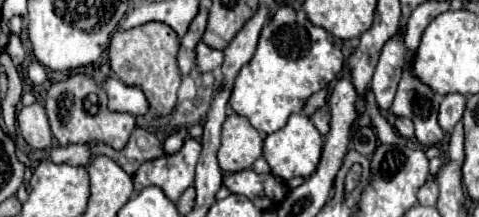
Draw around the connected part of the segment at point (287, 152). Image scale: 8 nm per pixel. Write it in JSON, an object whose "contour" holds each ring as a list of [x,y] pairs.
{"contour":[[[291,115],[283,129],[269,133],[265,137],[265,145],[263,145],[263,157],[267,159],[271,173],[275,173],[277,177],[283,177],[285,181],[289,181],[293,177],[307,179],[309,175],[313,175],[317,165],[319,165],[321,151],[323,151],[323,137],[315,129],[311,119],[305,115]]]}

